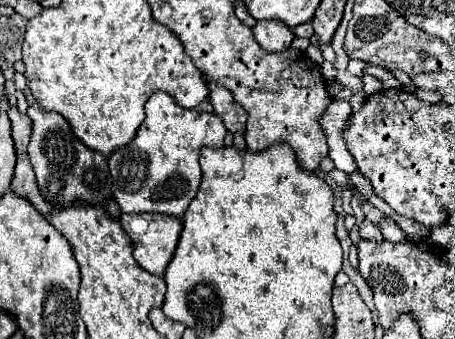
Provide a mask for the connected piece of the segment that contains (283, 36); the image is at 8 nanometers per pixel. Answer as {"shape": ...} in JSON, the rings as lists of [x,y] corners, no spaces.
{"shape":[[[257,21],[257,25],[253,27],[253,35],[257,43],[269,53],[289,49],[295,37],[291,29],[285,29],[285,25],[281,25],[281,21]]]}

